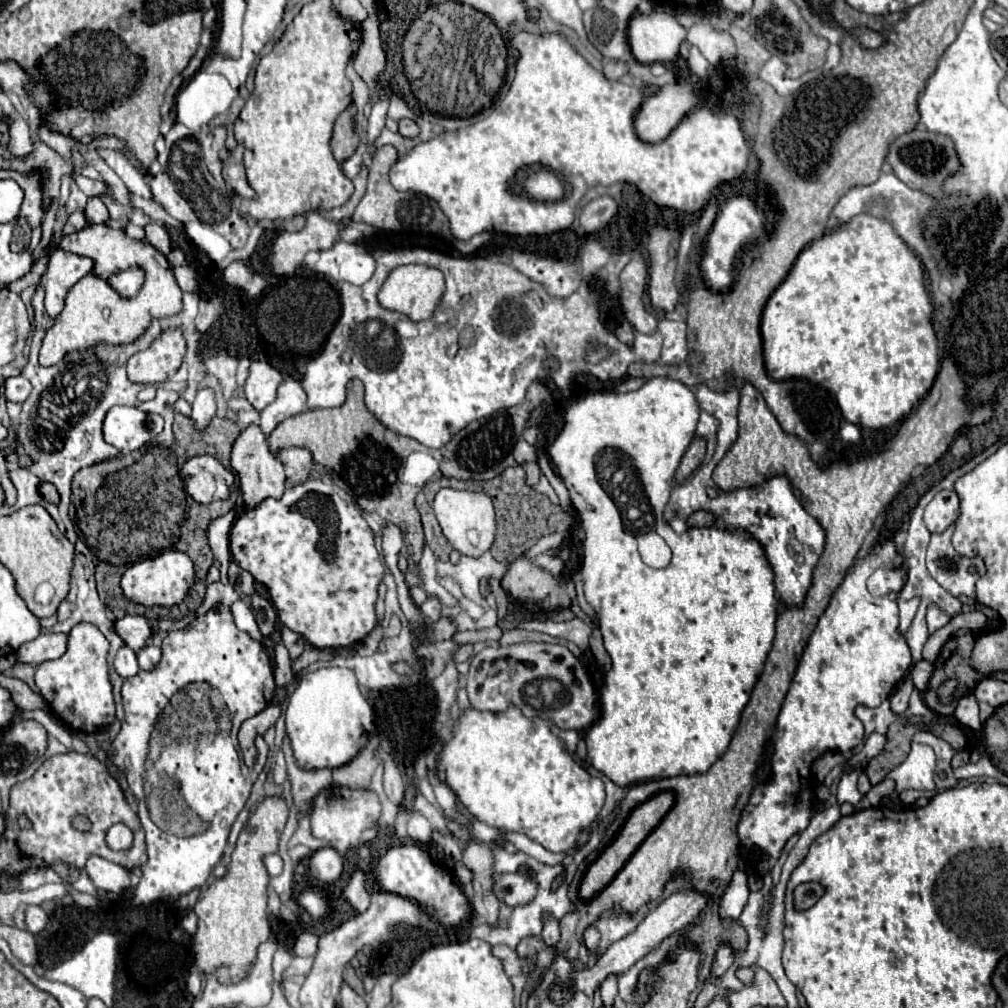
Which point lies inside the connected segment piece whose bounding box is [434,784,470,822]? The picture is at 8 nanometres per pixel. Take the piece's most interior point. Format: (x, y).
(445, 796)

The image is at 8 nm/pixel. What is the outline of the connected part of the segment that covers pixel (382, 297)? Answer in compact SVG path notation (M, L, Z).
M406 264L398 266L390 272L386 282L382 284L378 292L378 302L386 310L396 310L406 314L414 322L430 320L434 316L434 310L438 308L444 294L444 274L438 268L430 268L424 264Z

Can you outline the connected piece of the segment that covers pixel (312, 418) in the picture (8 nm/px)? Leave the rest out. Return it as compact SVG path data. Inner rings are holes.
M352 380L348 384L348 398L340 408L308 410L280 422L270 432L268 446L274 454L294 446L302 446L310 450L314 464L332 472L334 484L340 486L340 490L344 490L360 510L374 512L384 520L384 524L398 526L402 530L402 538L406 546L404 550L408 560L406 580L416 580L418 586L422 584L422 576L418 574L418 562L422 556L424 532L422 532L420 514L414 508L416 486L402 482L402 466L404 460L414 450L426 450L426 448L422 448L414 438L392 432L366 408L364 386L360 380ZM392 472L396 474L396 482L390 486Z

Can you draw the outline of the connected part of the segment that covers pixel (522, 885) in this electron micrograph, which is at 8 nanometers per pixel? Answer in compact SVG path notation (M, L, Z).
M514 872L514 874L496 874L494 894L510 906L526 904L536 896L538 882L530 872Z

